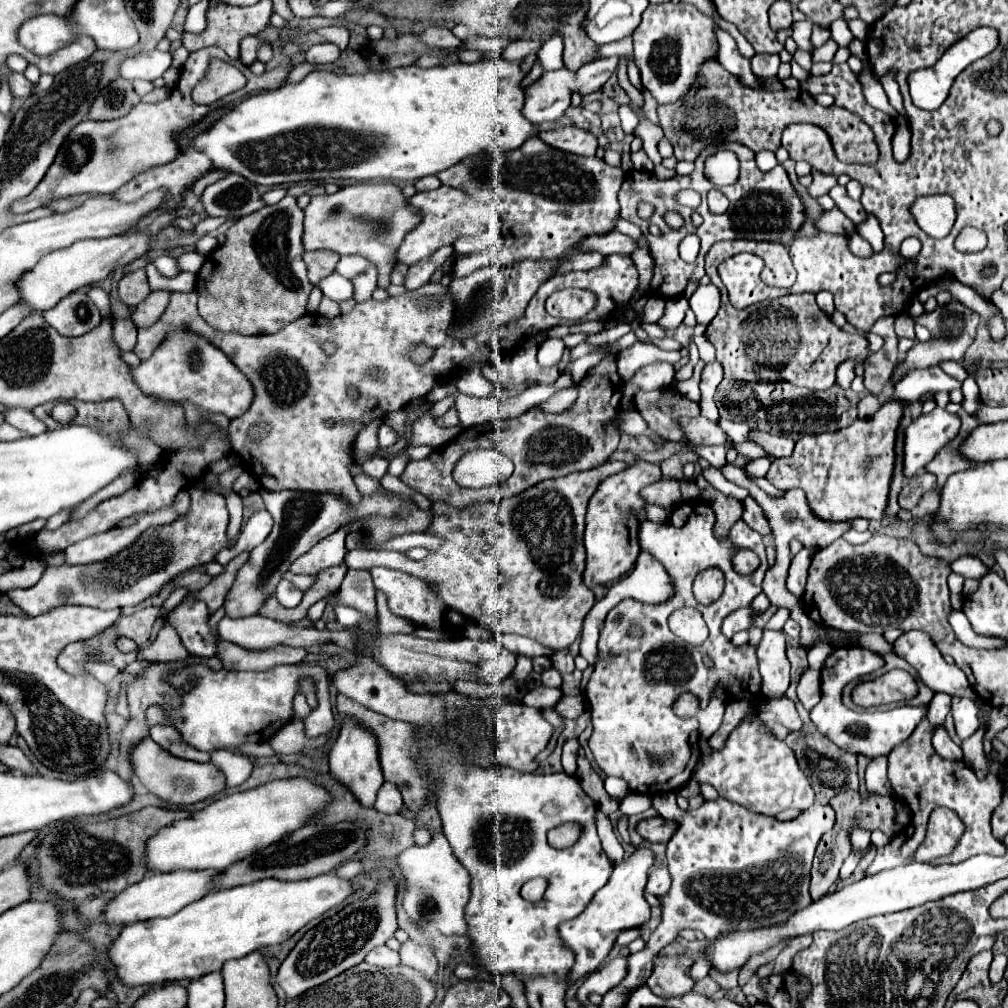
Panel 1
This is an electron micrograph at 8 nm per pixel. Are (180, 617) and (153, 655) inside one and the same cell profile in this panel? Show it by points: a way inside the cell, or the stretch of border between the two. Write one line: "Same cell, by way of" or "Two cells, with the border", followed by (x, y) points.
Two cells, with the border (167, 616), (170, 624), (177, 630), (181, 638), (181, 642), (183, 643), (183, 646), (185, 646), (185, 648), (187, 648), (187, 650), (190, 653)

